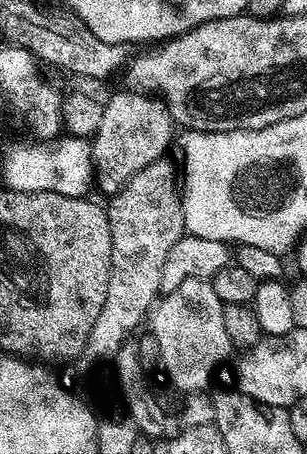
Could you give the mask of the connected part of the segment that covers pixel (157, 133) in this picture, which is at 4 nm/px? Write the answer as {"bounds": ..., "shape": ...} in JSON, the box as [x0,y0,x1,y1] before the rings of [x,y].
{"bounds":[91,90,174,196],"shape":[[[120,90],[103,103],[104,115],[100,128],[91,139],[91,158],[94,164],[95,187],[113,196],[126,186],[138,172],[161,161],[174,142],[174,125],[166,107],[153,97],[141,92]]]}

